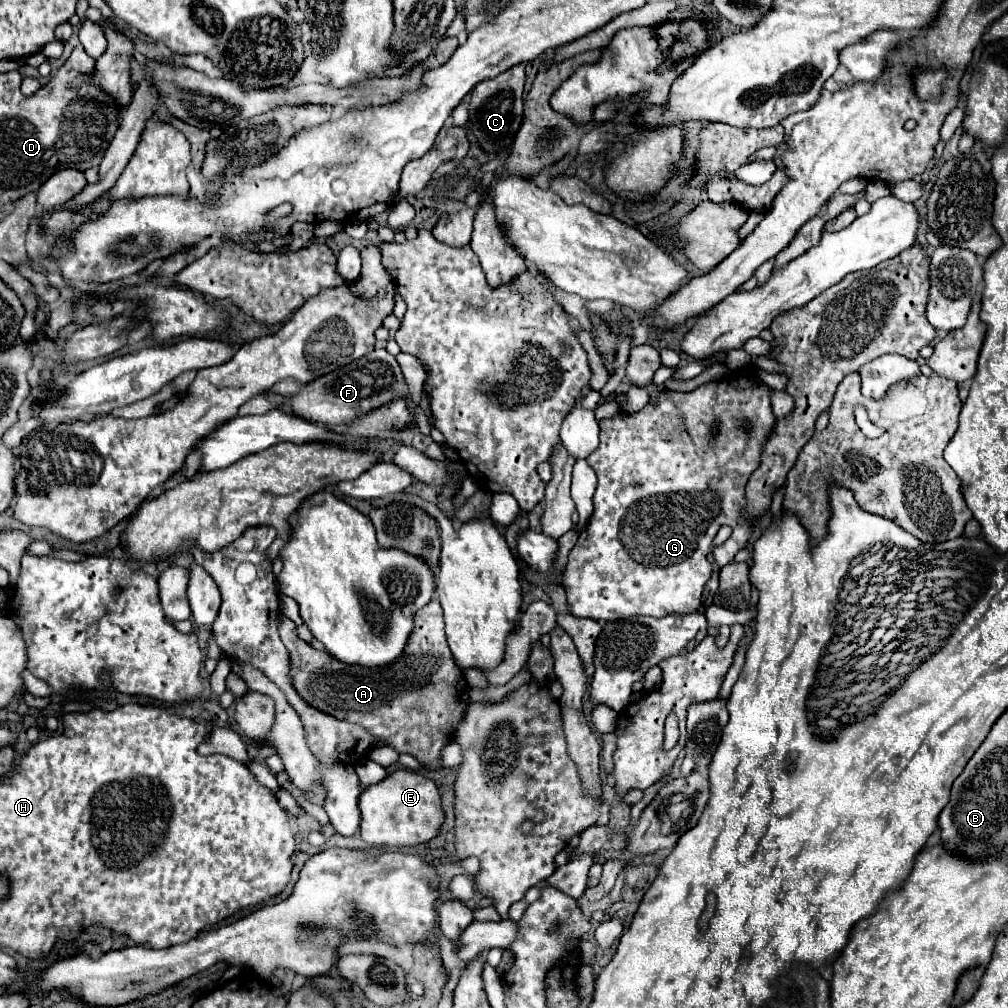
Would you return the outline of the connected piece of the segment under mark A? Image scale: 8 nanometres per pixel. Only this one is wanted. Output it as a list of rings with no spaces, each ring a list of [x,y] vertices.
[[[436,598],[414,614],[414,628],[404,654],[384,668],[344,664],[324,650],[312,648],[296,634],[296,624],[278,616],[278,632],[290,652],[290,676],[298,694],[314,708],[338,720],[364,726],[372,736],[384,738],[396,752],[412,754],[430,770],[440,768],[440,750],[448,744],[454,726],[468,708],[468,684],[456,666],[444,638],[442,608]]]

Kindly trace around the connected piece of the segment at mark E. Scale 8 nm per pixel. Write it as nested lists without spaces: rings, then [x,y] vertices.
[[[396,770],[386,780],[368,786],[360,796],[360,836],[370,846],[416,846],[438,836],[444,810],[436,784],[412,770]]]

